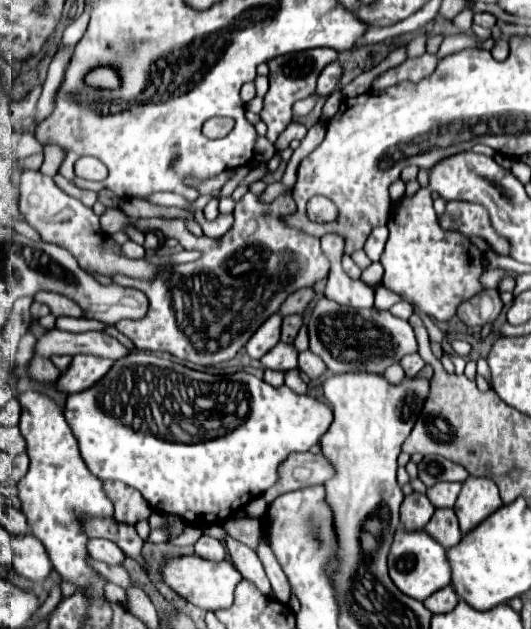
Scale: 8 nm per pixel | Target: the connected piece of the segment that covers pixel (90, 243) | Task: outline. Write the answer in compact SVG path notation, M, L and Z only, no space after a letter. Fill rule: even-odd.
M22 169L20 197L22 197L20 209L22 209L22 213L26 213L26 221L40 233L40 237L44 241L52 241L52 243L68 249L76 257L76 261L82 265L82 269L86 269L86 271L98 271L98 273L104 273L104 275L126 273L128 277L154 277L154 271L161 271L170 267L170 265L148 265L142 259L128 261L124 257L118 257L114 253L114 243L106 235L100 235L98 215L90 207L80 203L78 199L64 193L54 183L52 177L42 175L40 171ZM102 245L106 245L106 249L100 249Z

